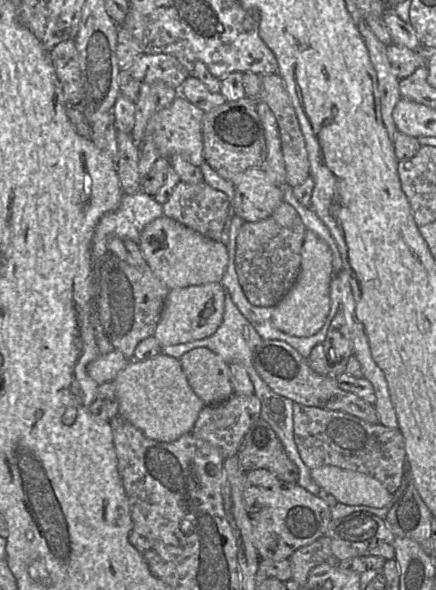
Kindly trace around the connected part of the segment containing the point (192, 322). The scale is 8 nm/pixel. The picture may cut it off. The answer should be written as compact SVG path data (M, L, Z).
M221 282L170 290L153 337L164 347L202 340L213 335L223 320L226 295Z

